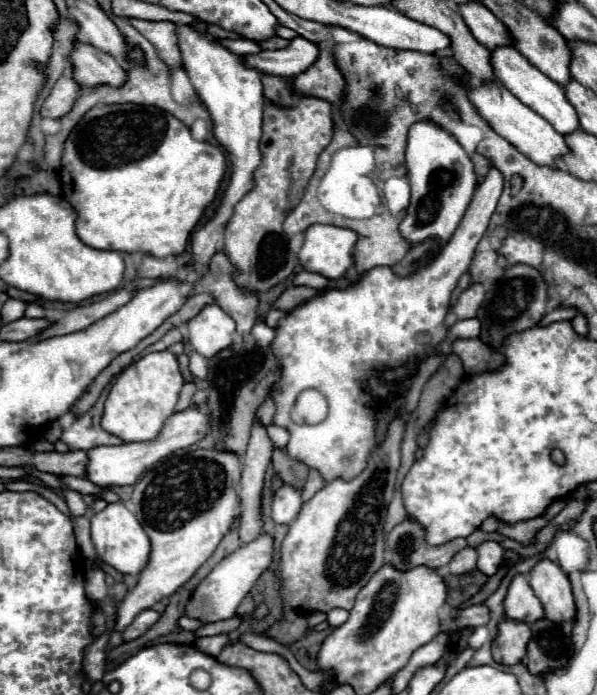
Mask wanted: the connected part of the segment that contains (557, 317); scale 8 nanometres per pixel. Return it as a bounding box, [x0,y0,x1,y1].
[538,307,578,327]

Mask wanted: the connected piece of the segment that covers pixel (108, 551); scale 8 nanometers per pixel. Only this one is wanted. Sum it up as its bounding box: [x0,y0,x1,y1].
[90,501,150,575]

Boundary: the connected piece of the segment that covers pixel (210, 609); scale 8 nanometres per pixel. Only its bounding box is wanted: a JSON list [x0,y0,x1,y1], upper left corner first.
[184,535,272,623]

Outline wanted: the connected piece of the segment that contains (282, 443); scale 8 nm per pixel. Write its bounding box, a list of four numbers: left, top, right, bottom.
[266,425,288,449]

